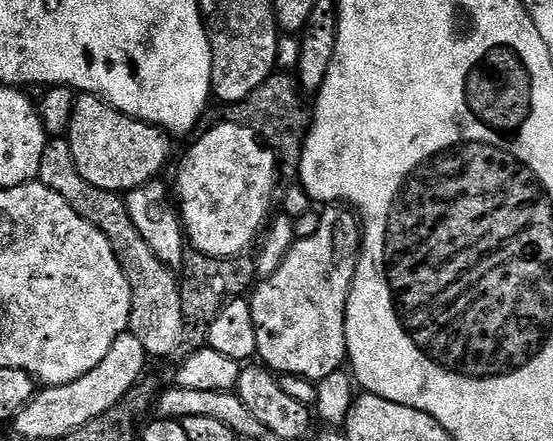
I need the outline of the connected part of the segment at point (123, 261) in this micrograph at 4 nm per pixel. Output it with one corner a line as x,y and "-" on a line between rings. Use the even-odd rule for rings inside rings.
56,138
47,141
44,148
44,156
40,156
40,168
37,181
43,182
52,192
64,196
68,204
84,220
88,220
97,230
104,232
108,244
112,244
112,252
116,252
120,268
130,285
132,292
132,308
130,309
129,333
144,344
147,355
151,359
166,358
179,349
183,349
184,343
184,316
182,315
182,291
179,279
175,271
165,266
160,259
151,252
140,232
132,224
132,220
126,215
126,203
119,195
92,188
76,172
76,164
70,158
68,142
66,138

